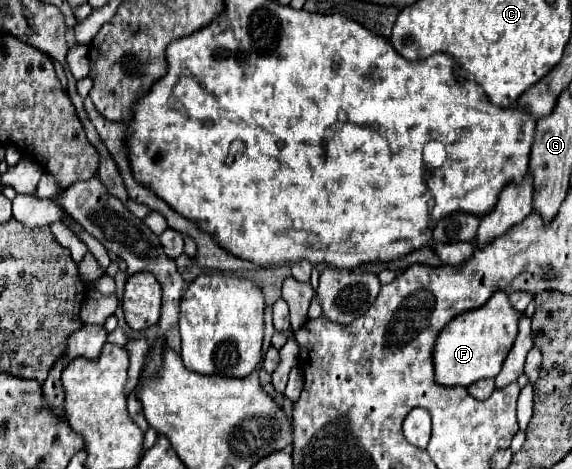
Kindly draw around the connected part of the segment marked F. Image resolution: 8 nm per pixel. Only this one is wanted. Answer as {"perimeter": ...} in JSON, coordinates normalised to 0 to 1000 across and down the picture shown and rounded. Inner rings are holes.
{"perimeter":[[[869,616],[858,638],[820,667],[799,672],[778,701],[774,714],[767,714],[760,731],[760,804],[771,821],[809,821],[820,825],[823,817],[848,808],[848,804],[869,804],[876,791],[876,778],[897,740],[904,723],[904,693],[914,672],[930,676],[935,665],[932,642],[918,663],[897,659],[890,629]]]}

